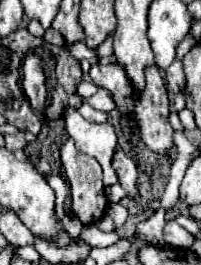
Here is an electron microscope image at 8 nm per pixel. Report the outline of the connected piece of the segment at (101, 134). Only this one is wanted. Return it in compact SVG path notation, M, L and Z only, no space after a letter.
M66 109L64 121L78 151L94 157L102 165L104 187L118 183L116 171L112 169L112 155L116 149L114 127L110 123L90 123L76 109Z

